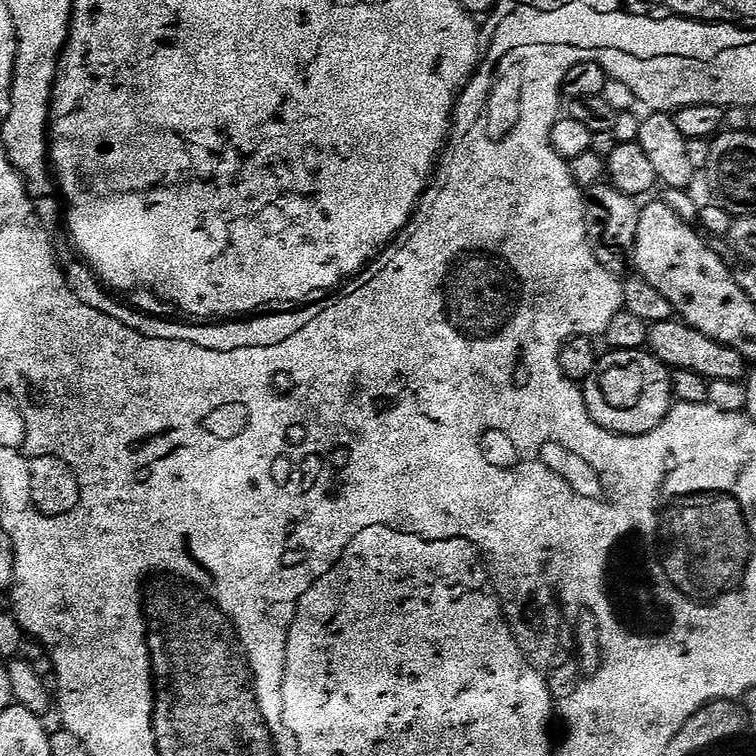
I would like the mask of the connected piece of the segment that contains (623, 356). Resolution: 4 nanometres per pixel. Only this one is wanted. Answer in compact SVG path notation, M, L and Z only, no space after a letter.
M611 350L605 351L597 359L590 378L582 382L582 391L586 410L590 410L590 418L598 422L608 432L614 432L617 436L641 436L650 430L654 430L668 417L668 411L672 409L674 397L672 394L672 373L659 358L653 356L647 350Z

